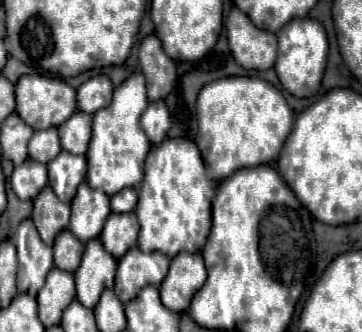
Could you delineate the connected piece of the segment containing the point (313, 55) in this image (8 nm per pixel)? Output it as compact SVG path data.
M311 17L305 19L291 19L281 31L277 31L279 39L279 55L275 61L275 71L281 85L295 97L311 97L319 91L325 63L327 63L327 35L325 27Z

